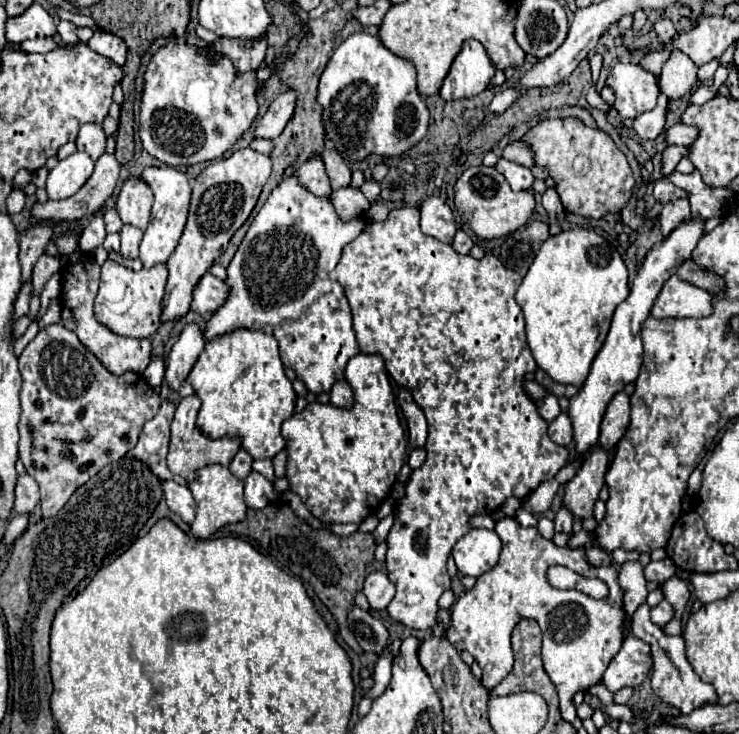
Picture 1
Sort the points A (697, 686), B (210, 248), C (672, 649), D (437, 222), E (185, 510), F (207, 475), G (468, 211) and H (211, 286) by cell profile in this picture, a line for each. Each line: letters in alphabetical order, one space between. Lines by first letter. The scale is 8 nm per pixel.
A C
B
D
E
F
G
H

